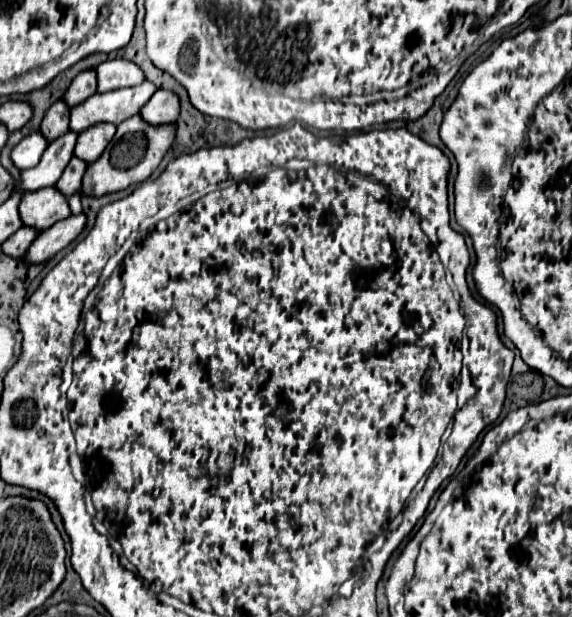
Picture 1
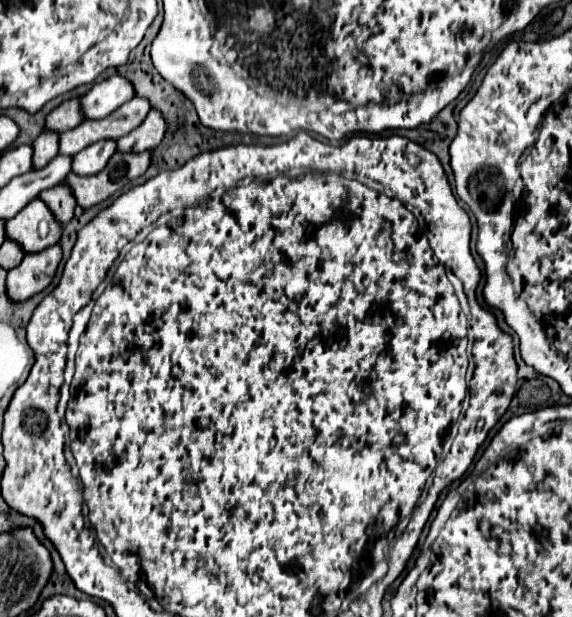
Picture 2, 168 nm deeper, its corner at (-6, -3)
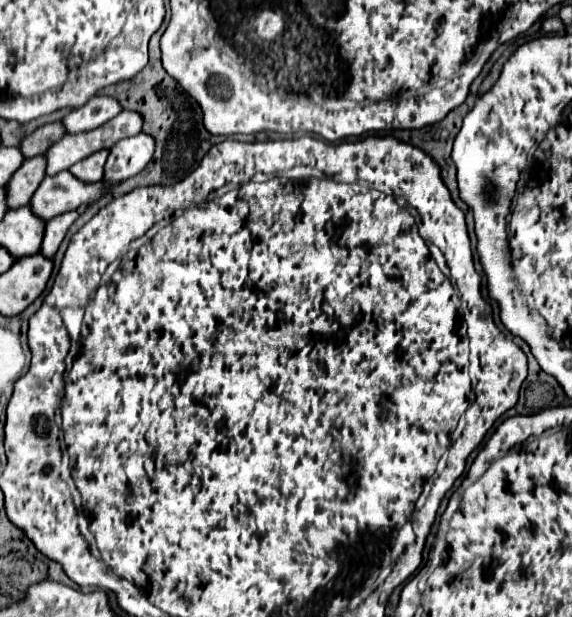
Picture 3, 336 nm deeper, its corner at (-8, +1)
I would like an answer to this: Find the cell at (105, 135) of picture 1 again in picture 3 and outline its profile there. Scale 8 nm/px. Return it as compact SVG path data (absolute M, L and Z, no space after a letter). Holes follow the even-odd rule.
M98 151L96 155L90 155L88 159L76 163L70 167L70 173L82 181L82 183L96 183L104 175L104 163L106 163L108 151Z

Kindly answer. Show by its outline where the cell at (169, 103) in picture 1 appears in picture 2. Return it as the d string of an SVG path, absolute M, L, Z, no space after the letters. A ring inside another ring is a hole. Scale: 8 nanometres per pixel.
M150 109L146 119L128 135L124 135L122 139L118 139L118 149L120 151L146 151L146 149L154 149L166 133L166 119L158 109Z

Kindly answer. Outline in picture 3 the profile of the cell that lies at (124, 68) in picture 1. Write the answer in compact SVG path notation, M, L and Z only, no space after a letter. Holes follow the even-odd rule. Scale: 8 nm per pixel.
M92 97L84 107L70 111L64 119L62 125L66 133L76 135L76 133L86 133L92 129L102 127L108 123L114 115L120 113L120 105L112 97Z

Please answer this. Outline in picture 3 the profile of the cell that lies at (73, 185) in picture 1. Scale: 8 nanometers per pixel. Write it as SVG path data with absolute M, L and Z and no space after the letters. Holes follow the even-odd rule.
M68 211L64 215L58 215L56 219L48 221L46 223L46 233L44 233L44 241L42 241L42 249L40 253L46 257L46 259L54 259L62 239L66 237L66 231L70 229L70 225L78 219L78 213L76 211Z

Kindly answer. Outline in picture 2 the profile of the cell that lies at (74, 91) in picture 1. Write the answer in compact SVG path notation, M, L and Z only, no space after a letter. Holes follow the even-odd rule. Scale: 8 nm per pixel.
M72 97L72 99L64 101L62 105L58 105L52 113L48 113L46 129L54 129L54 131L62 133L66 129L76 127L82 121L84 121L84 115L82 115L80 97Z

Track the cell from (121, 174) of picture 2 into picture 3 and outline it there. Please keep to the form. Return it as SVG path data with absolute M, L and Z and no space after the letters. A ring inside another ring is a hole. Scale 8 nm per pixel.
M62 171L52 179L44 177L40 187L32 195L30 209L42 221L50 221L96 199L100 199L100 183L80 183L68 171Z

